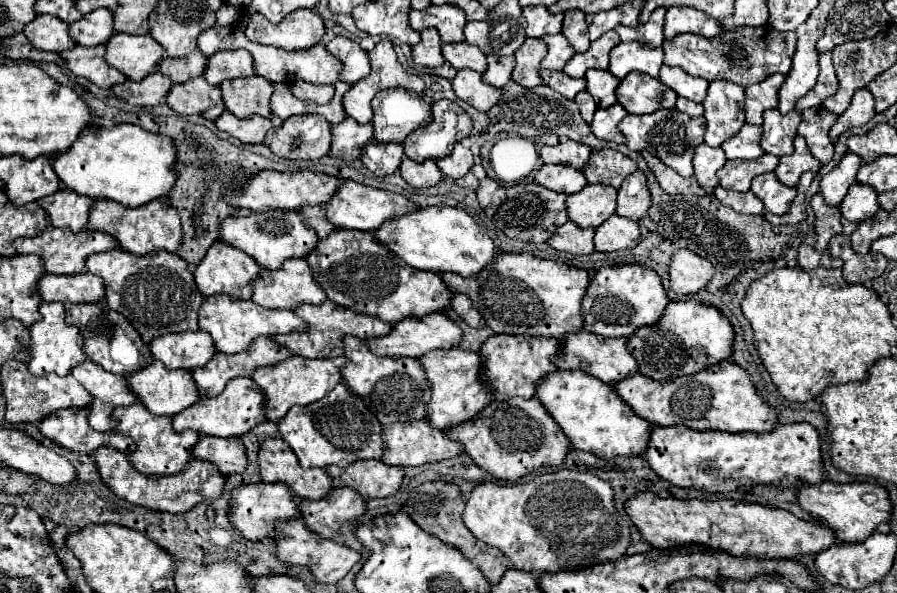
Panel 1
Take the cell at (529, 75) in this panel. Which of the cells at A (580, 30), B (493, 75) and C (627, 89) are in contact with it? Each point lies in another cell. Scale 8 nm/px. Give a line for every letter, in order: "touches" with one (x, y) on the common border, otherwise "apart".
A: apart
B: touches (513, 67)
C: apart

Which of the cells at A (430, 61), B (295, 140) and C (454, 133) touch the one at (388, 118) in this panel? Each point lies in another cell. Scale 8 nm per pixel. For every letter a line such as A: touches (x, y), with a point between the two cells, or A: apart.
A: apart
B: apart
C: touches (422, 126)

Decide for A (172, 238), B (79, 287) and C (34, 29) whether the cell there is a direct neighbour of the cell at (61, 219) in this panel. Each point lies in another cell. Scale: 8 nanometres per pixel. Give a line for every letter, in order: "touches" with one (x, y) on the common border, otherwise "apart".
A: touches (88, 214)
B: apart
C: apart

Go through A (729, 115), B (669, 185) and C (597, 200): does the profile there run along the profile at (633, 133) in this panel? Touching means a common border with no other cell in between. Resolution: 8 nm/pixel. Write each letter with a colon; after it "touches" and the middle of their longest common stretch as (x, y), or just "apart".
A: touches (705, 127)
B: touches (666, 164)
C: apart

